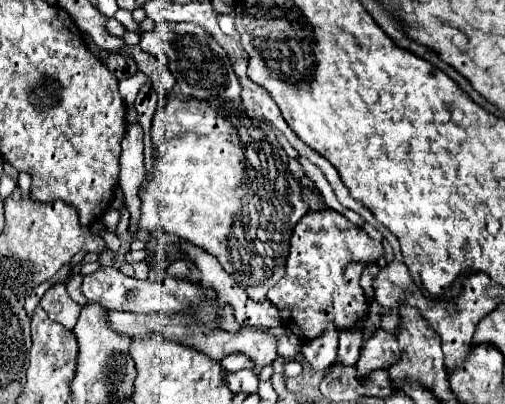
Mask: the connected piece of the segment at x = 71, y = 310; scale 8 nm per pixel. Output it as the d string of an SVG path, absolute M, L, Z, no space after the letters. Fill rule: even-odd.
M63 284L47 290L47 294L41 298L41 308L49 314L51 320L63 324L69 330L77 324L77 316L81 314L81 304L67 296Z

